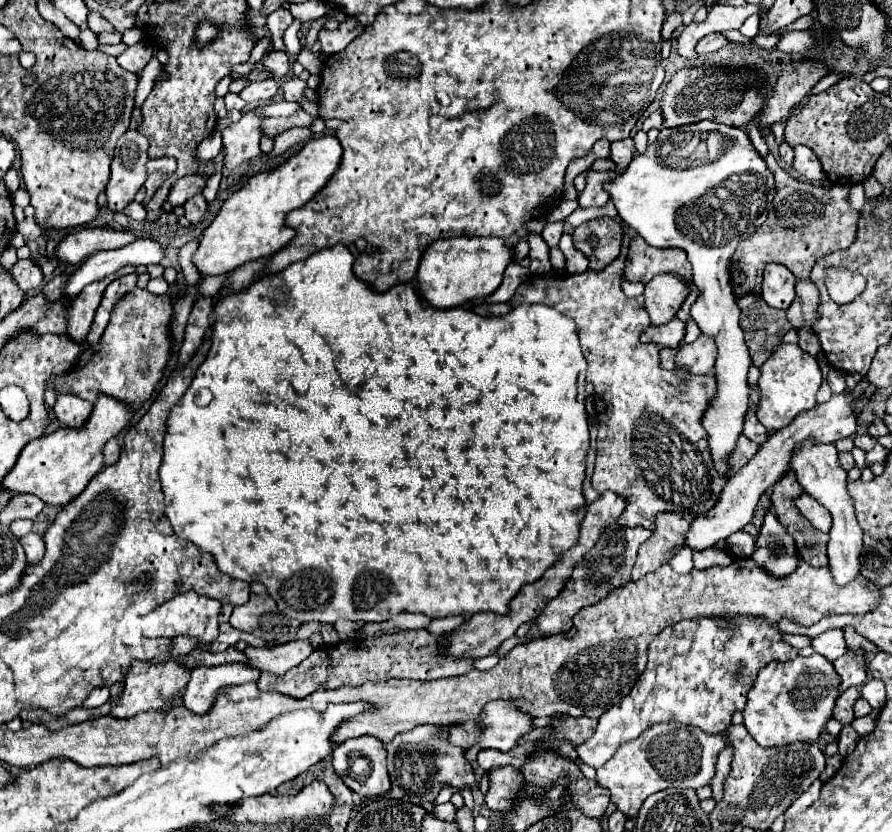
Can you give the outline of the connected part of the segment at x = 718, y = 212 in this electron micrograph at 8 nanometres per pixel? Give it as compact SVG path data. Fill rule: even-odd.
M699 121L675 129L661 129L659 139L655 143L649 143L643 155L635 155L631 163L623 169L623 173L605 183L603 189L615 203L619 219L625 223L625 227L637 231L653 247L679 247L689 255L687 259L693 267L693 283L701 291L699 299L691 307L691 317L699 325L701 333L713 337L717 345L717 357L713 365L717 391L709 401L709 407L705 409L701 425L705 427L709 453L713 455L713 465L717 473L727 475L727 459L737 445L737 437L743 431L745 415L749 409L747 371L751 367L749 349L743 339L743 329L739 327L739 307L729 281L729 261L735 253L737 243L741 239L747 239L747 235L755 233L755 229L767 219L767 211L771 209L771 201L775 197L773 175L741 129L715 121Z

